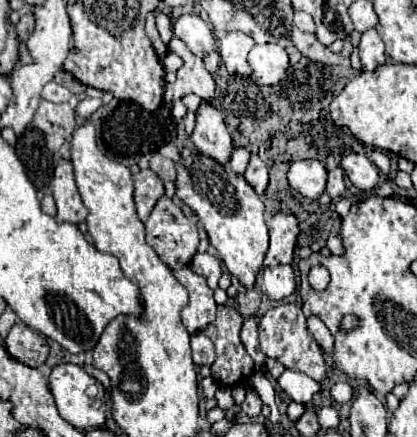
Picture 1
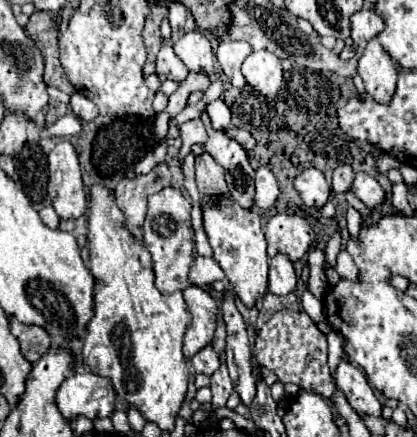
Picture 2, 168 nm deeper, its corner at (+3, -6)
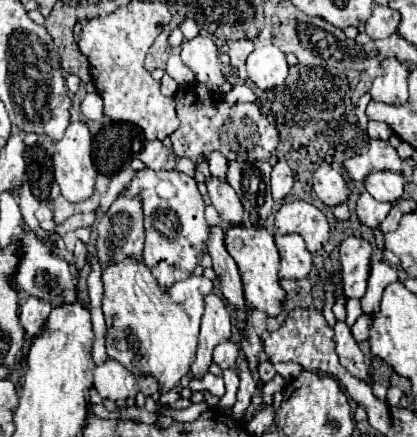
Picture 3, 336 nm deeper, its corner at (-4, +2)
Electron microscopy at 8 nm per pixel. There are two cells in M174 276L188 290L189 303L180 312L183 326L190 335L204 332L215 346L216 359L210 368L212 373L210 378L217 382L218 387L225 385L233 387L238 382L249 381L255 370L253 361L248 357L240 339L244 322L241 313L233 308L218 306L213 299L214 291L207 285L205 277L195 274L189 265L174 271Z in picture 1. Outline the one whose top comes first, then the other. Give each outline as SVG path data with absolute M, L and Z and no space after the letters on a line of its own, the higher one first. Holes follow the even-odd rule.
M189 265L174 271L174 276L188 290L189 303L180 312L183 326L190 335L199 334L216 318L218 304L213 299L214 291L205 277L195 274Z
M220 305L215 320L203 331L215 346L216 359L210 368L210 378L218 387L249 381L255 373L253 361L240 339L243 322L238 310Z

